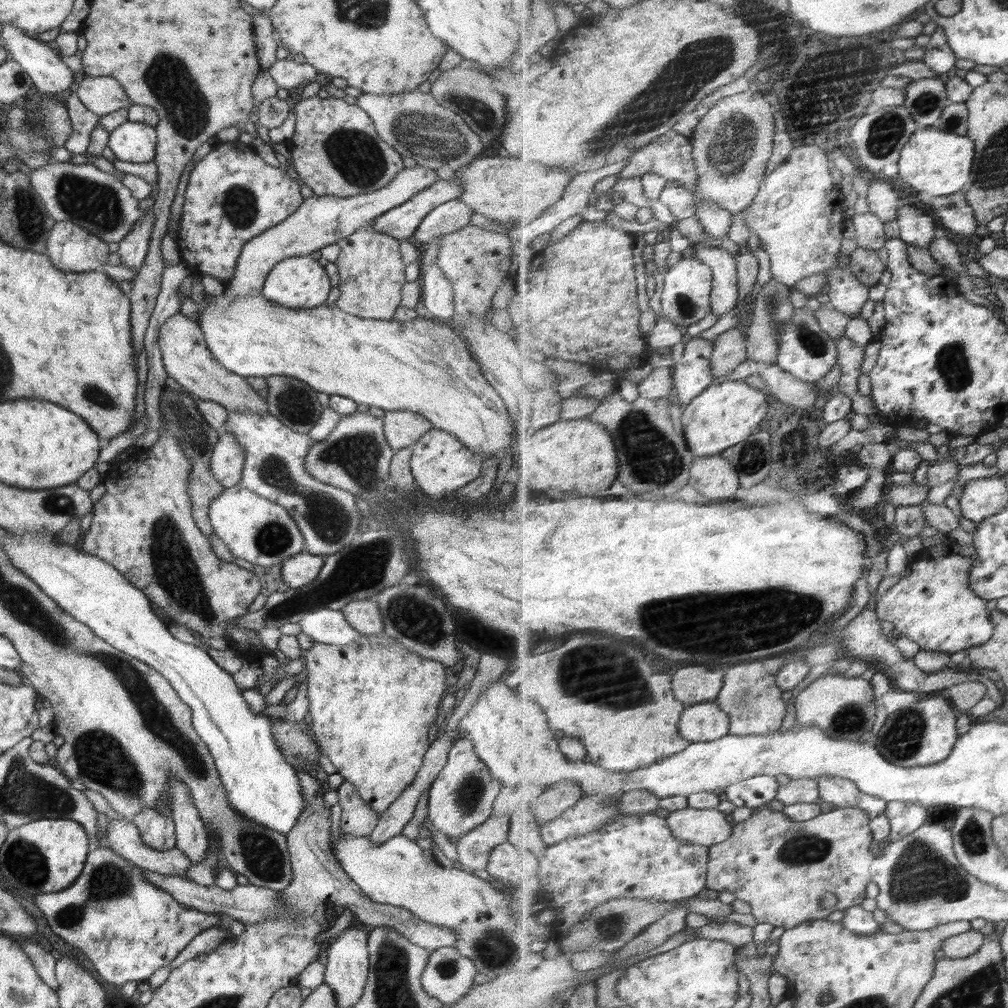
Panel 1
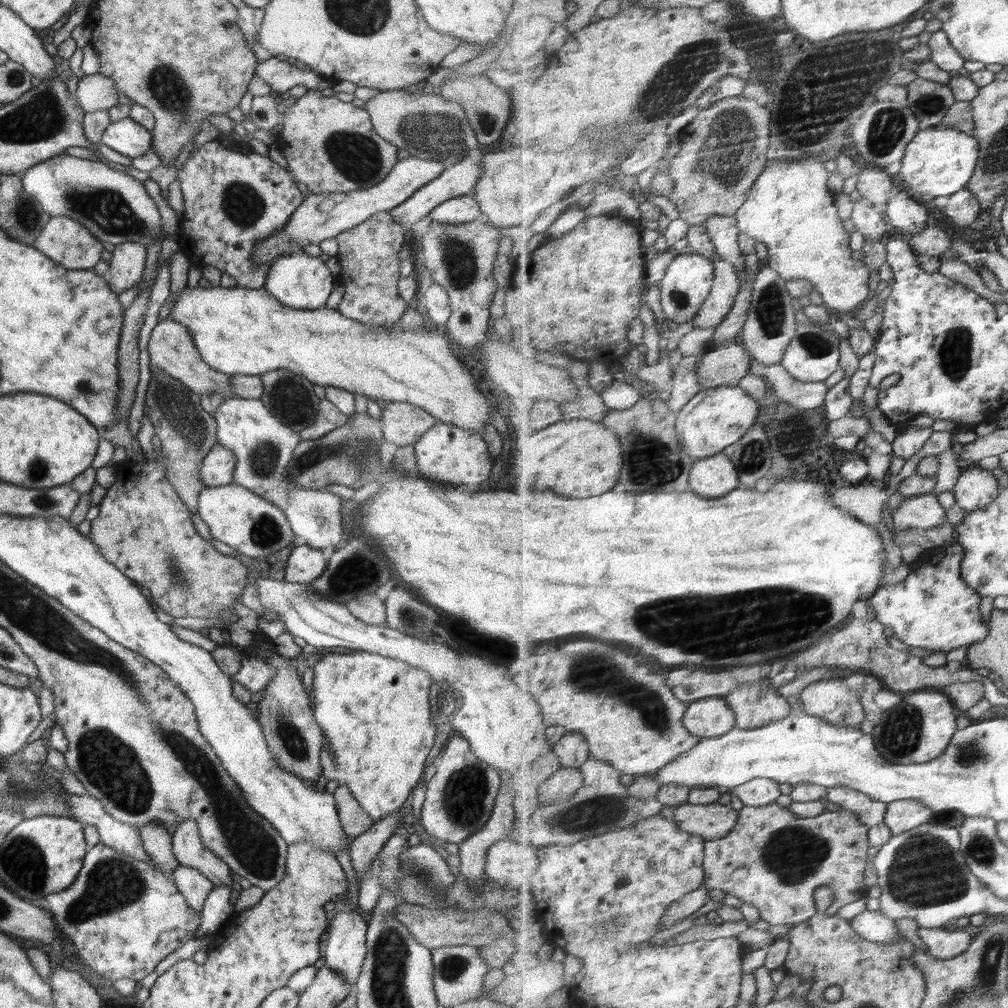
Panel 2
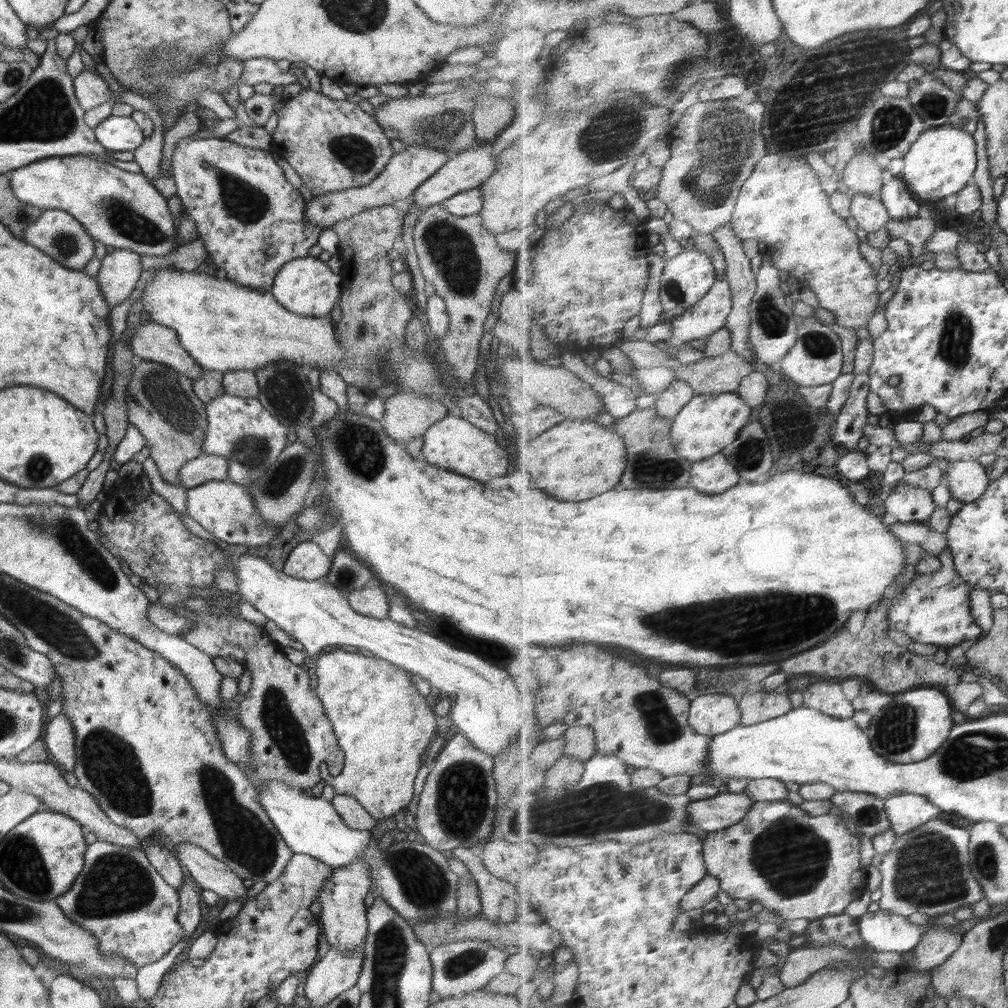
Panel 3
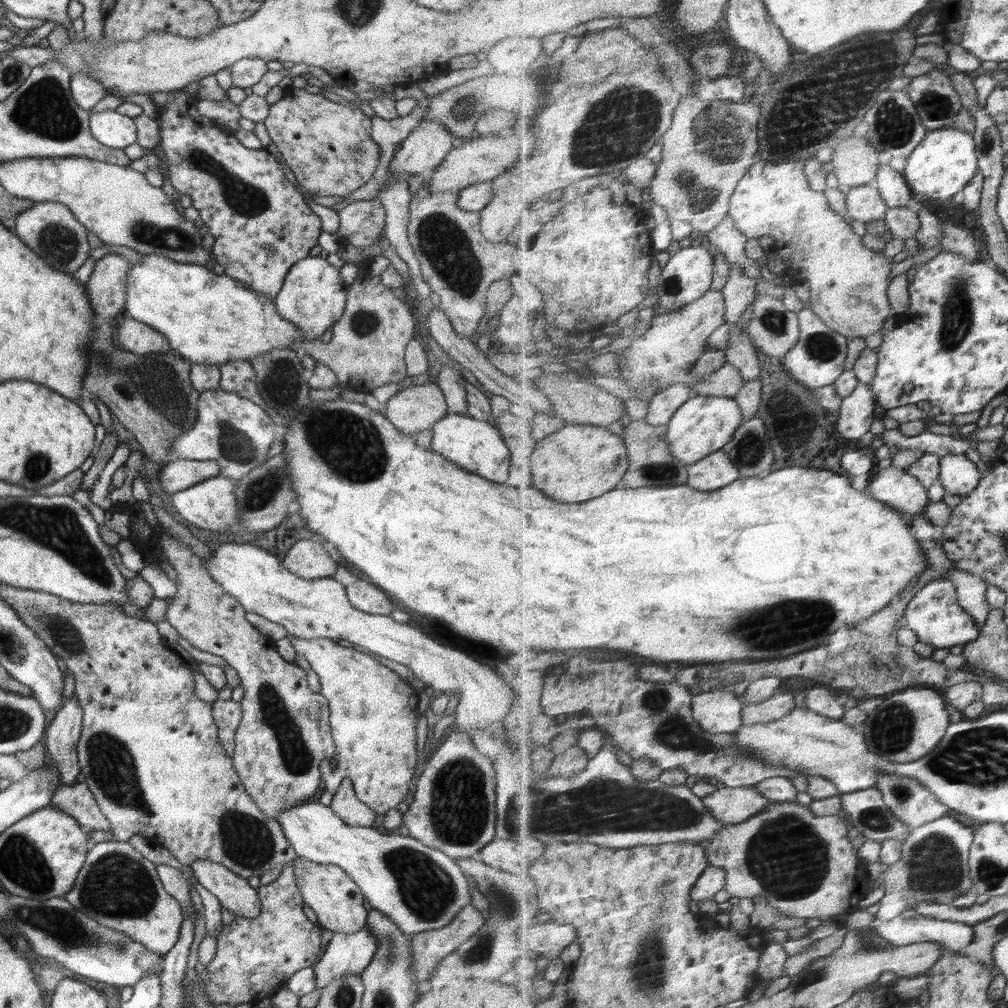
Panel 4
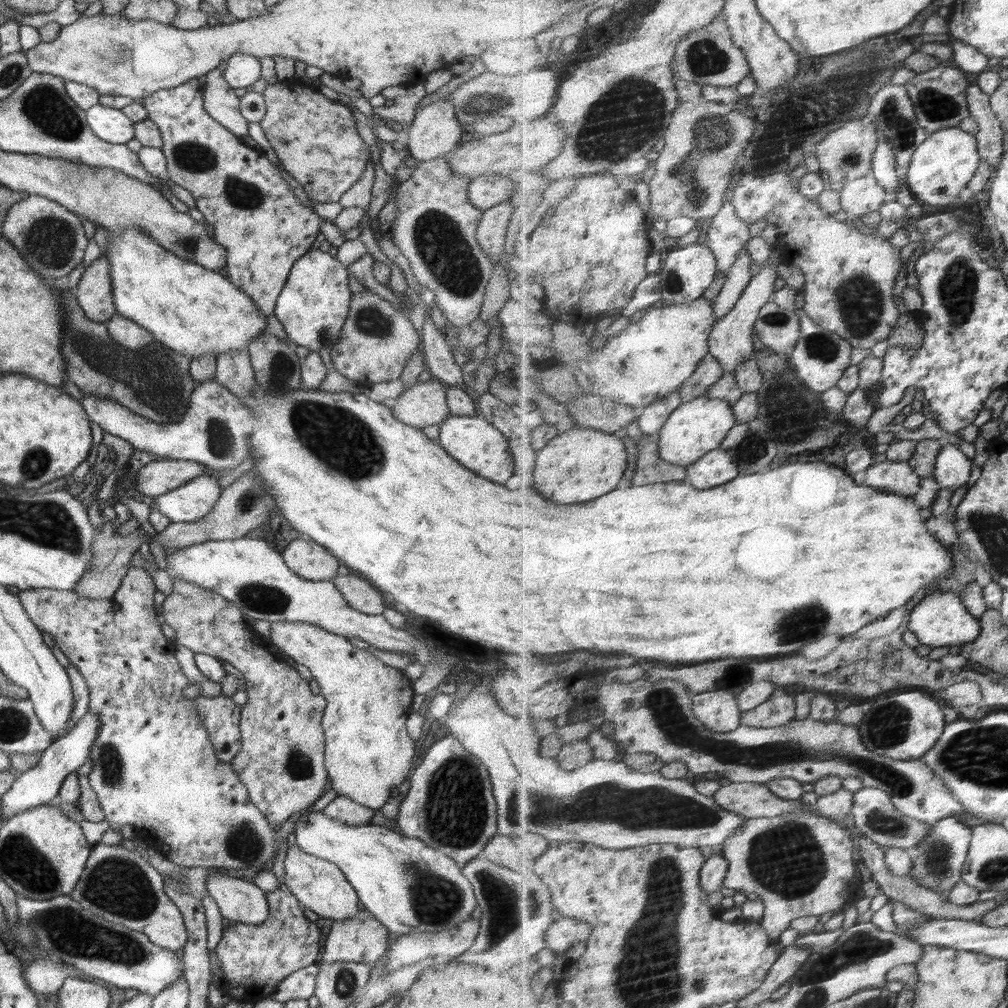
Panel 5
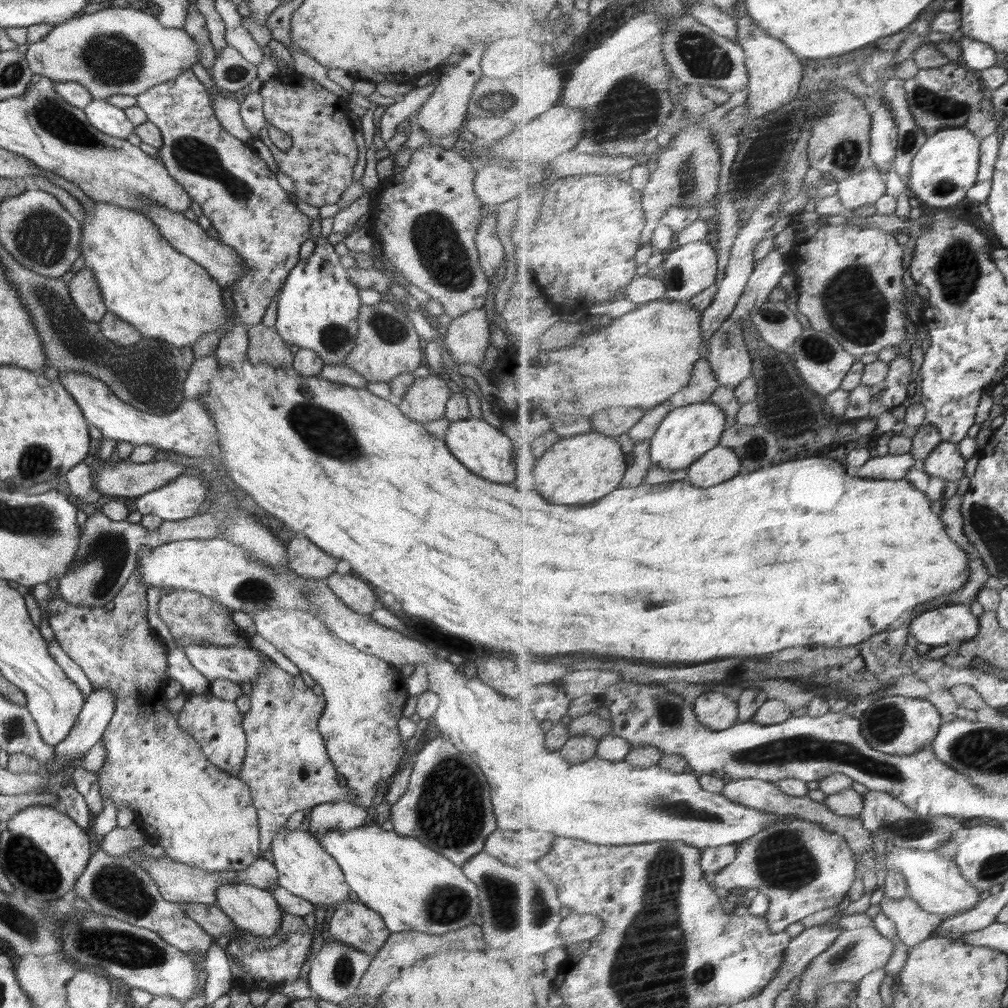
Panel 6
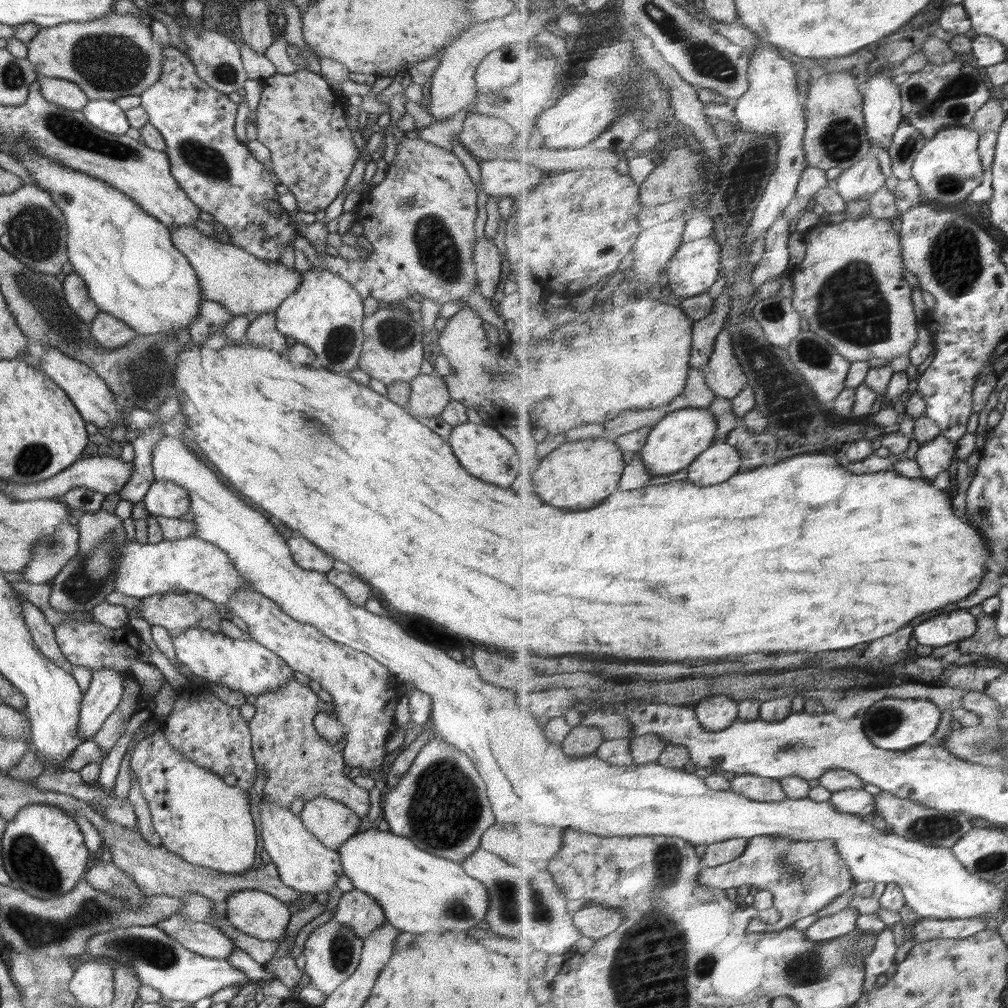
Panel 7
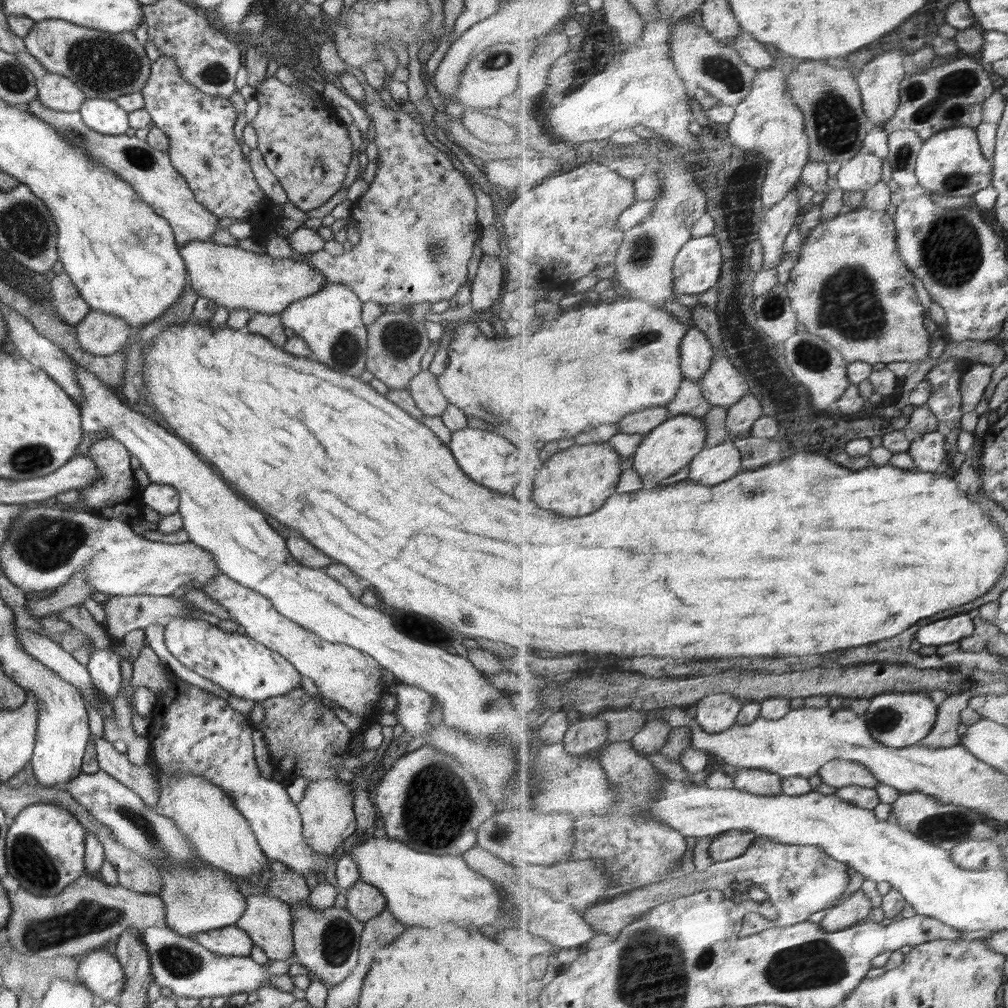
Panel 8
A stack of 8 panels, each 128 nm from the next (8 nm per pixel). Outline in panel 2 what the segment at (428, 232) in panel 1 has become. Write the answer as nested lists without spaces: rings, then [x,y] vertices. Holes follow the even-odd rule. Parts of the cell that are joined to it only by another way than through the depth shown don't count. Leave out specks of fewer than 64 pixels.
[[[464,195],[439,204],[429,212],[428,218],[430,222],[458,225],[482,219],[483,215],[478,202],[473,199],[472,195]]]

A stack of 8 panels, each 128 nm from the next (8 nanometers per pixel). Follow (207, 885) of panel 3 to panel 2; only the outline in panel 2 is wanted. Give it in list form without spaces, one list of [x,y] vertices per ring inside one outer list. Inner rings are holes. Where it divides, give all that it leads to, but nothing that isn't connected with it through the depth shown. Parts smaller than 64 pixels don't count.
[[[187,818],[176,825],[172,846],[174,857],[179,864],[204,874],[212,882],[212,886],[232,886],[232,871],[218,856],[208,850],[208,847],[204,847],[194,819]]]

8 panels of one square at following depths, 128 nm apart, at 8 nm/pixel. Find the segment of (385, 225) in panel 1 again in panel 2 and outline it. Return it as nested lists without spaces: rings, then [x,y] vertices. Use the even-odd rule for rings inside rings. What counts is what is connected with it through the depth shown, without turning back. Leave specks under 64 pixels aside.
[[[467,156],[464,160],[453,163],[448,169],[445,169],[434,178],[434,180],[421,186],[408,200],[405,200],[394,209],[390,209],[389,213],[394,220],[397,220],[398,224],[409,229],[412,224],[416,224],[418,220],[424,218],[433,208],[446,202],[446,200],[458,196],[472,195],[473,188],[476,186],[478,180],[480,180],[480,176],[482,176],[481,159]]]

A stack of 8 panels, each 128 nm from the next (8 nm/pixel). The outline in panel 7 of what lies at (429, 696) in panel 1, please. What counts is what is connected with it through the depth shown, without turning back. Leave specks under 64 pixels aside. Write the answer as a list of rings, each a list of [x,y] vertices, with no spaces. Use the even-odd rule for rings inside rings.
[[[239,588],[231,598],[228,608],[232,614],[238,615],[248,626],[248,634],[252,640],[258,642],[264,648],[268,648],[277,654],[294,671],[302,672],[316,680],[321,688],[332,696],[334,712],[318,712],[314,716],[313,725],[318,734],[331,745],[344,744],[343,757],[345,766],[350,766],[355,773],[370,775],[370,772],[382,769],[386,751],[386,740],[391,734],[390,726],[395,724],[394,710],[401,698],[400,682],[383,664],[380,664],[369,654],[352,649],[350,646],[333,642],[326,638],[315,626],[308,623],[298,622],[289,617],[271,598],[254,591],[252,588]]]

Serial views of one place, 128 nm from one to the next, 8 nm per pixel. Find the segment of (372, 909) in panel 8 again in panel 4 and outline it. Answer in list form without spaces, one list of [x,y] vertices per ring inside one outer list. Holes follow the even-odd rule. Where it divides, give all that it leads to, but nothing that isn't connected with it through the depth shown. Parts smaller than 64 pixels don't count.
[[[364,926],[354,934],[334,932],[326,951],[313,967],[317,991],[345,974],[361,974],[376,952],[376,939]]]

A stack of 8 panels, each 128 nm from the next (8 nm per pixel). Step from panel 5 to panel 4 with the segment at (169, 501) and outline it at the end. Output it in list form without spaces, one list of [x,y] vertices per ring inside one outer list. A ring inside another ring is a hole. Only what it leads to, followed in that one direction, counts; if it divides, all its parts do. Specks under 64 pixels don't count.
[[[222,475],[214,476],[188,487],[186,490],[180,490],[171,495],[172,506],[175,512],[182,516],[184,524],[194,524],[204,530],[225,530],[225,528],[234,529],[238,532],[241,528],[240,515],[236,510],[236,498],[234,498],[236,485],[229,478]]]

